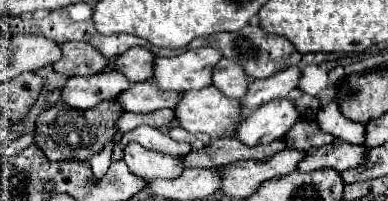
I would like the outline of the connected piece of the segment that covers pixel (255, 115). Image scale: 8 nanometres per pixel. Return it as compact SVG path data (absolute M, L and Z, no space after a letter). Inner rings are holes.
M277 99L253 111L237 129L237 139L247 145L271 143L283 139L287 131L301 119L297 107L289 99Z

